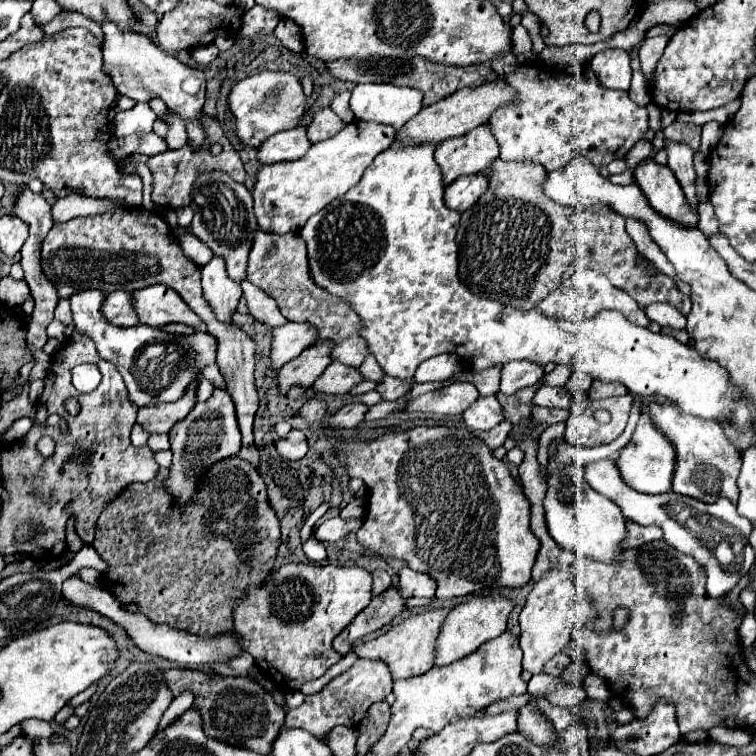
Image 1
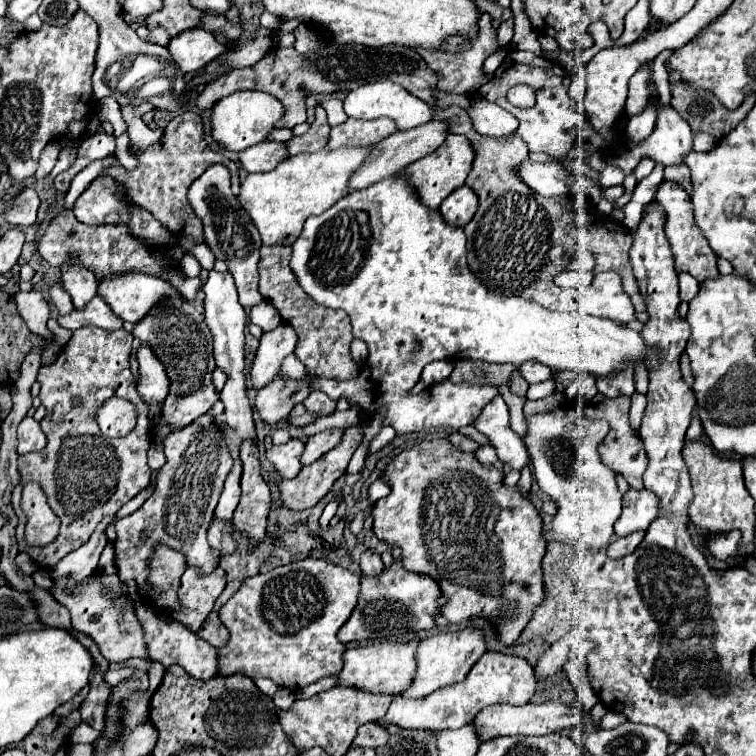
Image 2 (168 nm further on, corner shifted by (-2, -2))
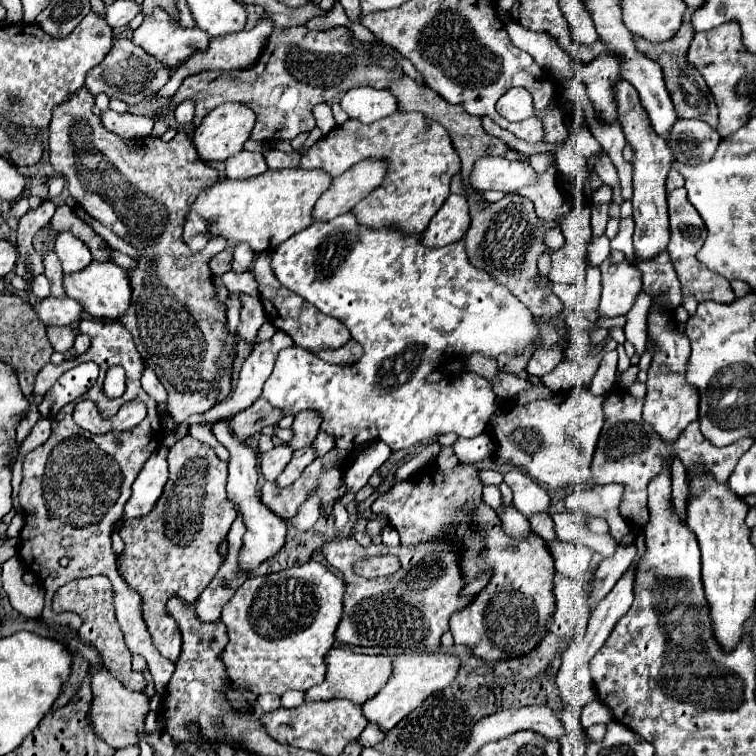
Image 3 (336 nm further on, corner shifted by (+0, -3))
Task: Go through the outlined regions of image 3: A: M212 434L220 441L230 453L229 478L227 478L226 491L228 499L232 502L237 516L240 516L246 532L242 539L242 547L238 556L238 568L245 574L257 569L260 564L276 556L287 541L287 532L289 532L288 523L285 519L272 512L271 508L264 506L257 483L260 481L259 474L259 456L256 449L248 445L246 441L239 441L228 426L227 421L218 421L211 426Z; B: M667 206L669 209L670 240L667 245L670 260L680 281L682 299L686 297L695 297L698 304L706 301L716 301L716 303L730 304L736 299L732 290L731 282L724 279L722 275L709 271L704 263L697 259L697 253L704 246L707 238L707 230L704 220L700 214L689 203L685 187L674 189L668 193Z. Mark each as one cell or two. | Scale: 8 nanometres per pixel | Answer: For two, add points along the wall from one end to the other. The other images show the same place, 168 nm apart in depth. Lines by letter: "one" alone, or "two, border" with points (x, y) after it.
A: one
B: one

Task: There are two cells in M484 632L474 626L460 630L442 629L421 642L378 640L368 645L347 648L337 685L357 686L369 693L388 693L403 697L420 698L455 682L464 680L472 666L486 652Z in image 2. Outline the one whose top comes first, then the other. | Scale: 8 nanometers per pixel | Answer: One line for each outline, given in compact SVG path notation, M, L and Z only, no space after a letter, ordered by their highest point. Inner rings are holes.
M466 626L460 630L442 629L428 638L419 641L416 651L417 671L415 680L407 690L402 691L403 697L420 698L442 689L455 682L464 680L472 666L478 662L478 659L486 652L486 638L484 632L477 630L474 626Z
M417 639L408 642L378 640L368 645L347 648L343 655L343 667L337 685L357 686L358 689L369 693L401 695L415 680L418 645Z

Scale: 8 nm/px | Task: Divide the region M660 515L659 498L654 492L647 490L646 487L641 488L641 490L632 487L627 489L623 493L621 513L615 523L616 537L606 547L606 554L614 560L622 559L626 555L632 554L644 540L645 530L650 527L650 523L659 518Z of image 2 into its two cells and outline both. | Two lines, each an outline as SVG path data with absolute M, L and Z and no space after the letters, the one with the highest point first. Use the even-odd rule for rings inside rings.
M630 487L622 496L622 508L615 523L615 535L626 537L638 530L645 531L660 515L659 498L654 492L646 487L641 490Z
M638 530L626 537L615 537L611 544L606 547L606 554L614 560L622 559L636 550L638 545L644 540L645 531Z

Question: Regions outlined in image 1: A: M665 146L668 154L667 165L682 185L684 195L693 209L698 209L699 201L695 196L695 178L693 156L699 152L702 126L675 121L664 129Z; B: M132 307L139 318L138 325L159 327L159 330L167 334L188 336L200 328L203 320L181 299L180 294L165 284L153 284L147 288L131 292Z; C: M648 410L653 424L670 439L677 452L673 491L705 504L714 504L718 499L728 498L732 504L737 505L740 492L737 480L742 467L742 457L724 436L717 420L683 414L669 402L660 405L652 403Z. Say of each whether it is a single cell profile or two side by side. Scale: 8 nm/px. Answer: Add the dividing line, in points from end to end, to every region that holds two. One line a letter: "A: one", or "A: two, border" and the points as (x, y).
A: two, border (666, 139), (683, 141), (695, 152)
B: two, border (158, 326), (169, 322), (181, 322), (191, 325), (196, 329)
C: one

